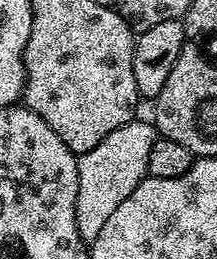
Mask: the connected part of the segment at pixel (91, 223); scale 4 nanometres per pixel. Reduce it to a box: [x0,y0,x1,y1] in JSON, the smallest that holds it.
[76,119,156,243]

